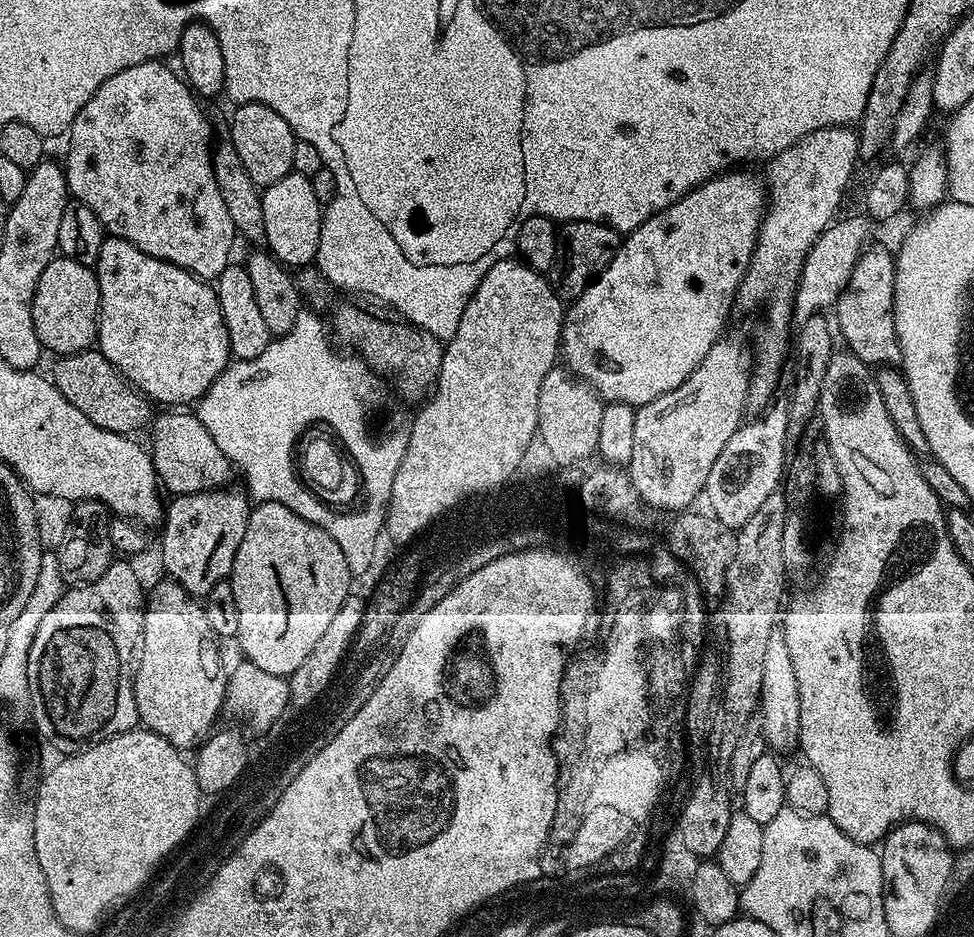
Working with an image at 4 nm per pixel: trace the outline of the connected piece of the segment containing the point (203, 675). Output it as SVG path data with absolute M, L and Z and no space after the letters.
M171 578L164 581L156 589L149 591L144 605L144 639L138 649L138 663L134 668L134 698L136 709L140 715L140 724L147 731L166 738L181 750L195 749L204 743L213 731L212 723L216 715L221 715L224 707L224 686L226 668L220 665L220 648L218 637L210 630L210 622L206 622L203 603L188 595L182 585Z

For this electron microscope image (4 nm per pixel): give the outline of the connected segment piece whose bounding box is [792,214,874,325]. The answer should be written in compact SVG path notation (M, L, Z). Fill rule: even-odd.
M859 215L848 216L845 220L840 218L829 224L828 229L818 237L806 254L800 279L796 282L796 298L792 301L792 318L797 325L806 322L806 318L811 316L827 313L840 299L844 287L850 282L850 274L854 274L858 258L873 239L873 221L867 215Z

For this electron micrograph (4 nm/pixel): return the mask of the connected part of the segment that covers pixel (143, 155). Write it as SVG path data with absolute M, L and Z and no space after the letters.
M147 60L106 78L94 90L90 102L78 110L66 133L68 190L79 203L98 214L98 222L108 236L122 238L154 258L212 282L233 263L232 247L238 233L214 180L212 124L204 117L201 101L192 89L164 64Z

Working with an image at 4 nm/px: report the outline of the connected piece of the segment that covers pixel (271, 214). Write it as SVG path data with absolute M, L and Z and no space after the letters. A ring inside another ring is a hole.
M288 172L282 178L278 178L278 182L263 189L260 201L264 223L263 243L267 251L292 270L311 265L318 254L320 231L324 221L322 205L314 194L311 179L297 172Z

